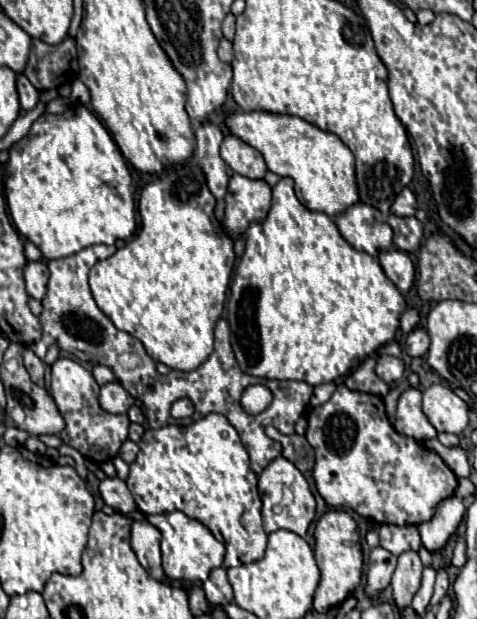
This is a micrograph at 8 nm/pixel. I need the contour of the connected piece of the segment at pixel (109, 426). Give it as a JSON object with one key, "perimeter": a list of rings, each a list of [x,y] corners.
{"perimeter":[[[69,357],[57,359],[51,365],[51,395],[67,423],[67,427],[61,431],[63,443],[71,445],[85,459],[89,459],[97,465],[105,463],[117,455],[123,441],[127,441],[127,429],[129,429],[131,421],[127,415],[111,415],[99,407],[99,403],[97,403],[99,385],[95,383],[91,371],[87,371],[81,363],[77,363]]]}

